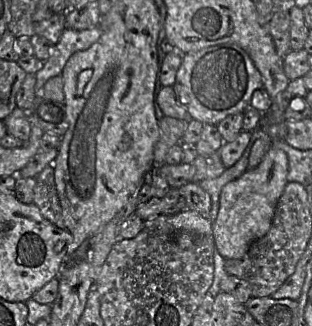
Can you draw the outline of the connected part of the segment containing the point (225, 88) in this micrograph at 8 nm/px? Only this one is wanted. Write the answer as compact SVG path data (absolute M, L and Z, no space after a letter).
M223 43L184 53L173 88L177 101L188 111L192 119L202 124L217 125L228 115L243 113L251 105L253 92L263 88L263 80L250 56L240 46L235 43Z

